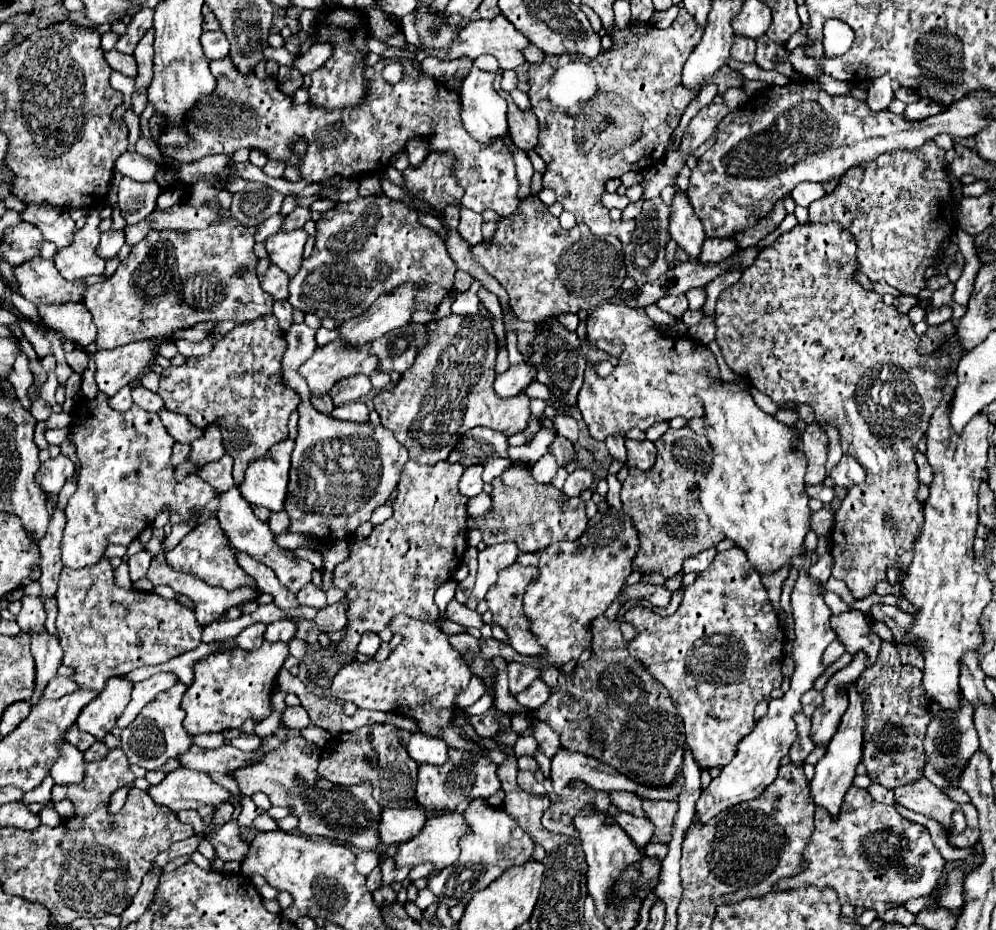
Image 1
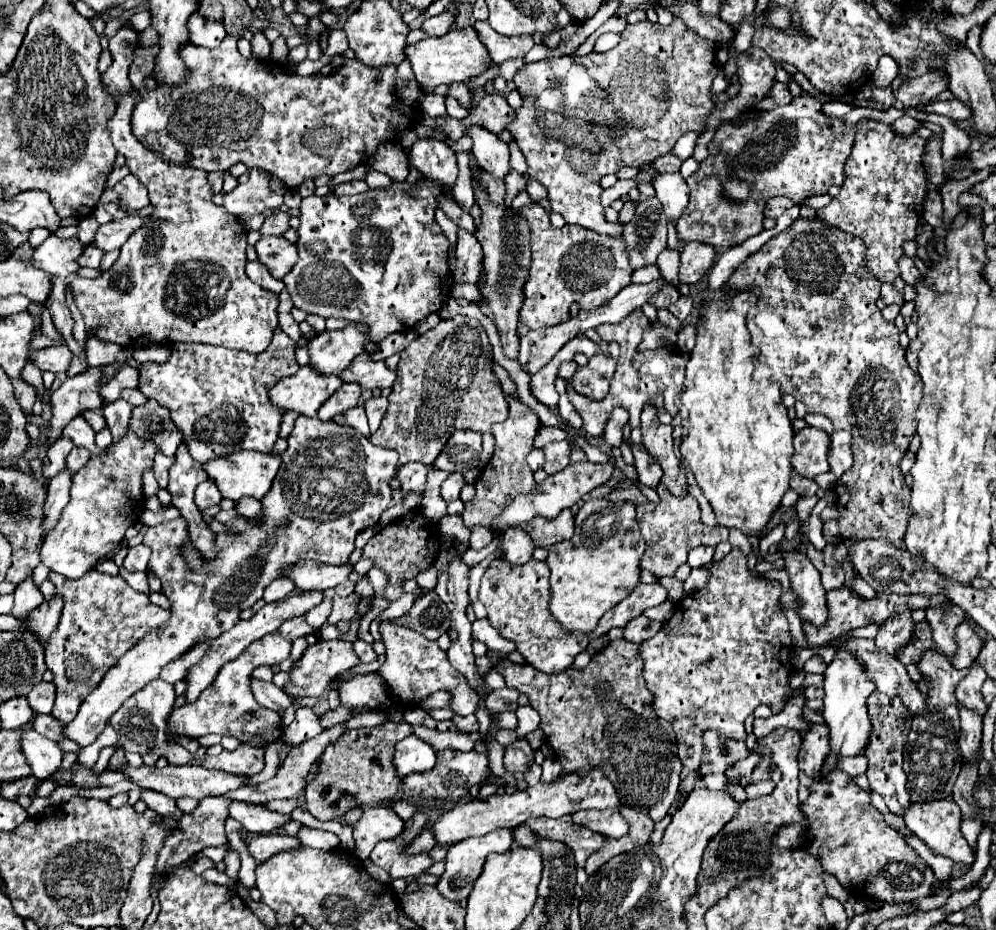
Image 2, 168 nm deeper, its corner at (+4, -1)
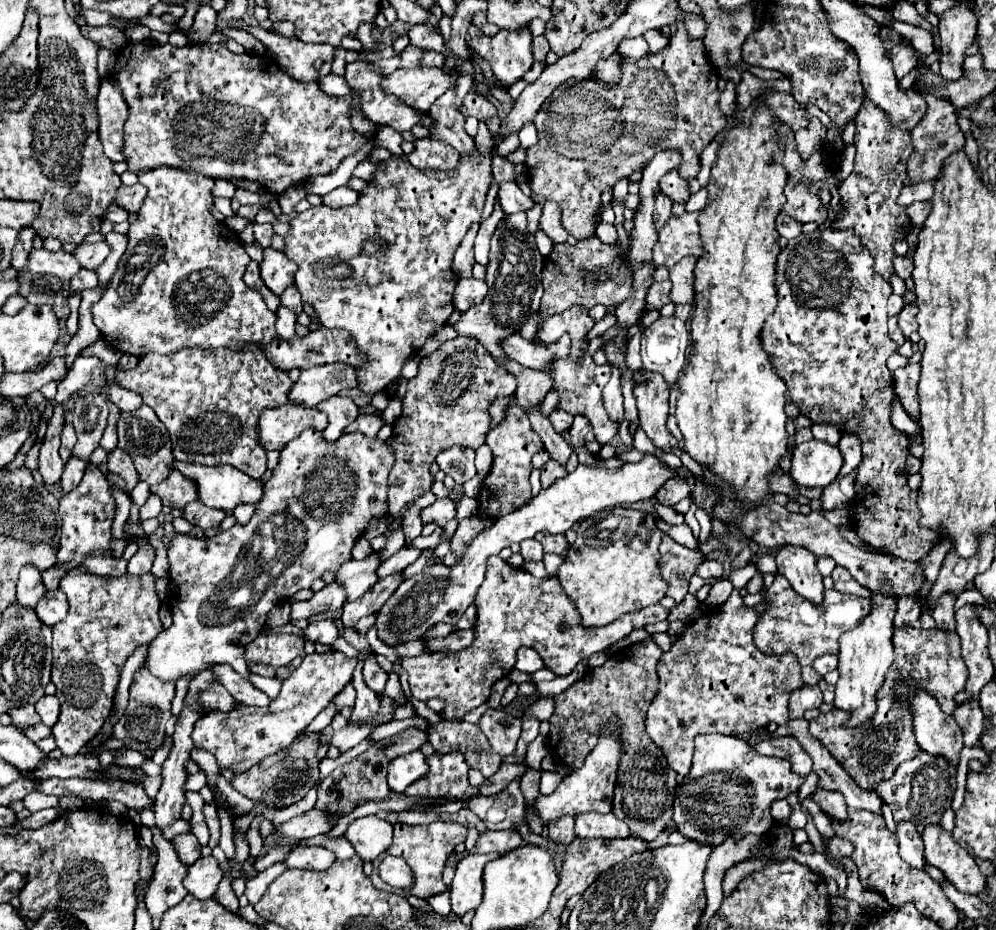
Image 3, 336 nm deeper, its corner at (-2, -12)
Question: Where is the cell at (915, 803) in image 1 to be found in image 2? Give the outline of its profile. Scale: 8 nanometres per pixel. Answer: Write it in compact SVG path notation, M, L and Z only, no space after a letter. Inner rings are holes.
M932 801L932 803L914 803L906 809L904 813L904 821L908 825L908 829L920 837L934 853L950 857L954 863L962 863L962 865L972 865L974 863L974 855L970 845L966 843L966 839L960 833L960 821L962 821L962 813L960 807L954 801Z

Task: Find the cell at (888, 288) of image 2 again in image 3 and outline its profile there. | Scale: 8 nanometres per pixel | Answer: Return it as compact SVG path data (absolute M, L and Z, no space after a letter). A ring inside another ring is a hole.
M906 304L906 306L902 308L902 312L898 314L898 322L900 322L900 328L902 328L902 332L906 334L906 338L916 330L916 320L914 320L914 316L916 316L916 306L912 306L912 304Z

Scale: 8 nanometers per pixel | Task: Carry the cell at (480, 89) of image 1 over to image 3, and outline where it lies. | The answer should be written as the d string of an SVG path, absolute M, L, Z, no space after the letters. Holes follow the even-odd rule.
M500 182L498 184L498 200L500 200L504 212L522 212L534 204L534 200L528 198L518 188L516 182Z

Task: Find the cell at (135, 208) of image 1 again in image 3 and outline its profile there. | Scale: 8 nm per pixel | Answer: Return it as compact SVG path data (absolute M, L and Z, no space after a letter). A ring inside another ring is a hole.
M138 182L138 184L134 184L134 186L124 186L124 188L118 192L118 196L116 196L114 202L116 202L120 208L128 210L128 212L138 212L138 210L142 208L144 200L146 200L146 188Z

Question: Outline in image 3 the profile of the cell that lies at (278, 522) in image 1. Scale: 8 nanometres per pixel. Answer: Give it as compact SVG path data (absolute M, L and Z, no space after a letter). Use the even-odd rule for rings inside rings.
M240 504L234 508L234 518L238 524L248 524L254 514L254 504Z

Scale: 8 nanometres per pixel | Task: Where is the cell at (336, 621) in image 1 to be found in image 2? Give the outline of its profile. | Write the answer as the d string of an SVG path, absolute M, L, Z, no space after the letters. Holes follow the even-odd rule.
M352 593L348 597L334 597L334 607L332 607L332 613L328 617L328 623L354 619L358 603L360 603L360 597L356 593Z

